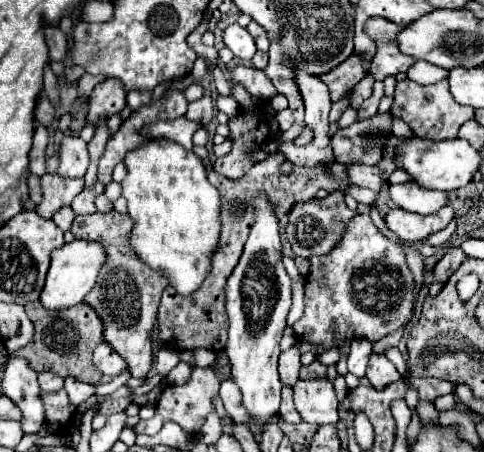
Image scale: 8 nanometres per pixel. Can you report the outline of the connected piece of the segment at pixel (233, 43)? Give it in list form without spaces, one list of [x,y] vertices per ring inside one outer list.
[[[229,24],[223,30],[223,42],[241,60],[251,60],[253,54],[257,52],[255,42],[251,40],[251,34],[245,28],[241,28],[239,24]]]

